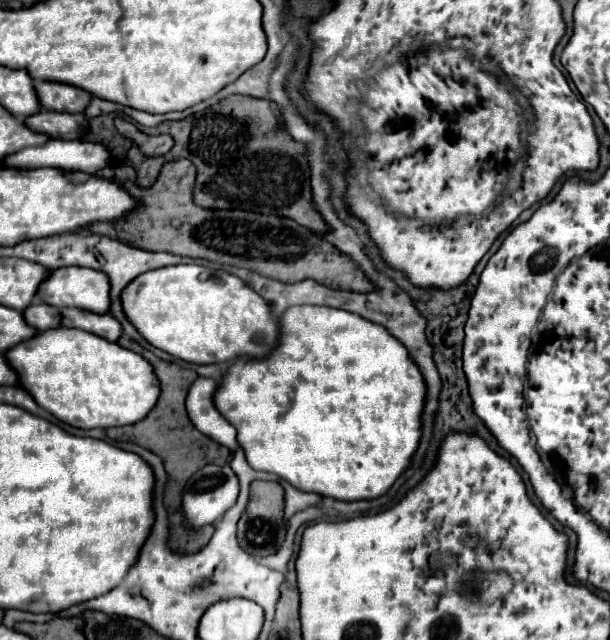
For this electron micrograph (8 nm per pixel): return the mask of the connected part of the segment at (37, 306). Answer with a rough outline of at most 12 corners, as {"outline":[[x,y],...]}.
{"outline":[[34,303],[24,319],[38,331],[60,327],[60,309]]}

